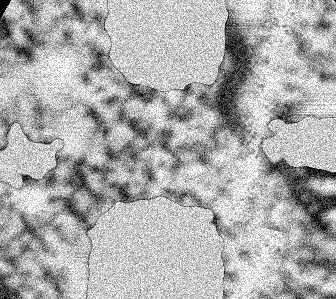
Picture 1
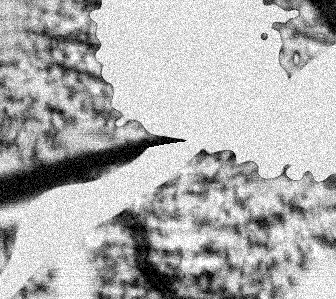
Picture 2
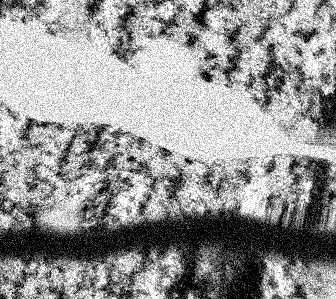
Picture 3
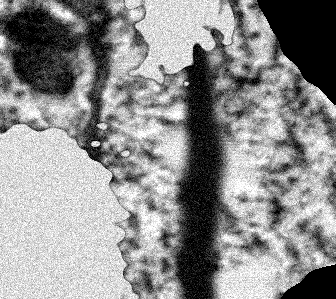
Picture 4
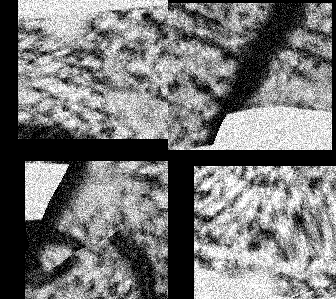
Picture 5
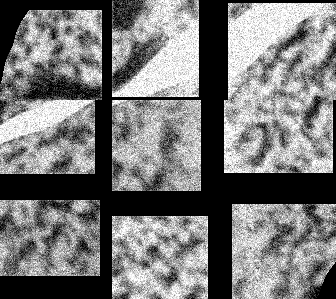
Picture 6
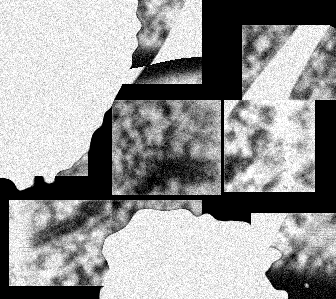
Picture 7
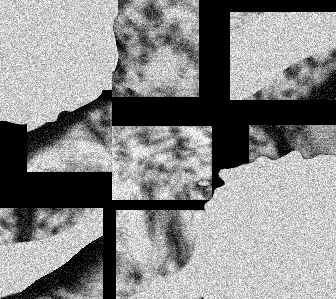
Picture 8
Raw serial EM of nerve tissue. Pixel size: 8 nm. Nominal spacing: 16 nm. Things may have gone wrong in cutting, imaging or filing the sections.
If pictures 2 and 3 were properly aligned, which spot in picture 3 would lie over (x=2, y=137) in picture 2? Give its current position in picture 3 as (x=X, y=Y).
(x=125, y=289)

